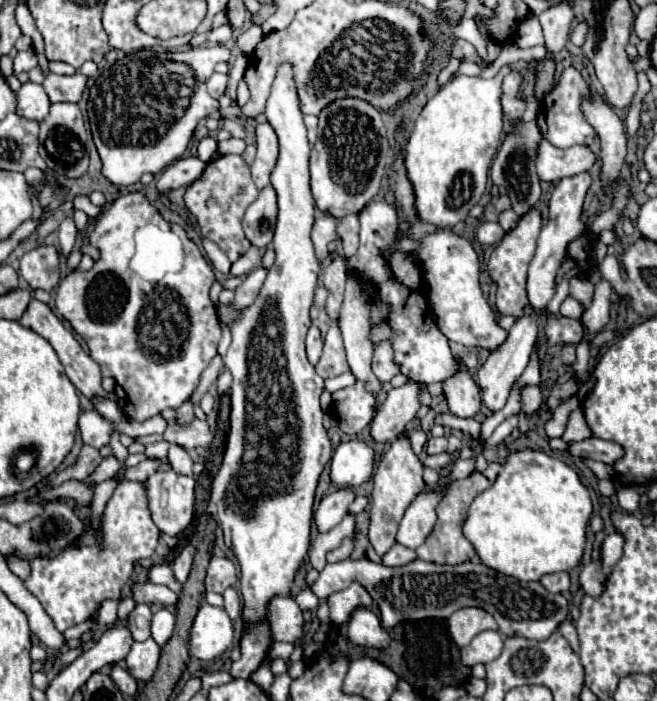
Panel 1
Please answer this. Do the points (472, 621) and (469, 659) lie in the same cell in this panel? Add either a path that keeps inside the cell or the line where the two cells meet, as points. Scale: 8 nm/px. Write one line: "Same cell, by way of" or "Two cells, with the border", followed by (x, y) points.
Two cells, with the border (460, 649), (462, 647), (465, 647), (466, 645), (469, 645), (470, 641), (472, 641), (472, 639), (482, 631), (499, 631)

